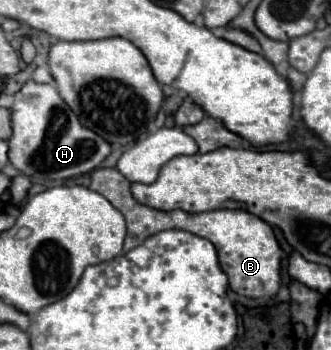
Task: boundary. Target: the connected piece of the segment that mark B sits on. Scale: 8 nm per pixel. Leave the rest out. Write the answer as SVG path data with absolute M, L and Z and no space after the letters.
M97 168L91 172L91 184L89 188L103 194L127 220L127 238L123 252L127 254L135 246L139 246L145 238L151 234L157 234L161 230L187 230L195 236L207 238L219 256L219 266L227 274L229 288L235 294L247 296L247 298L273 298L279 292L279 280L281 280L281 260L285 258L285 252L281 250L273 228L263 222L259 216L247 212L247 210L211 210L201 214L187 214L183 210L173 212L159 212L147 206L141 206L135 202L129 190L129 180L123 178L123 174L117 168Z

